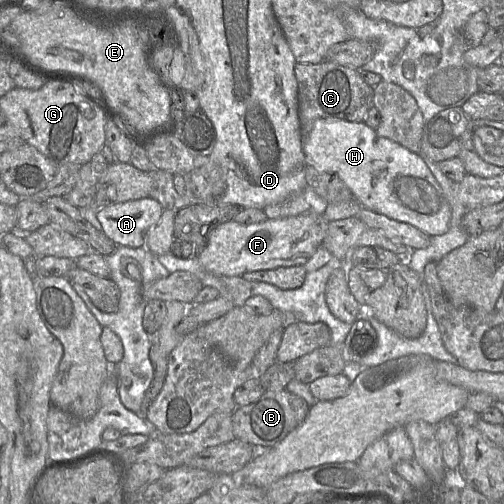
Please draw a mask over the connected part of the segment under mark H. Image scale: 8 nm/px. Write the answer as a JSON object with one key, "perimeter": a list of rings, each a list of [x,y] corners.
{"perimeter":[[[317,119],[310,132],[304,136],[303,152],[306,165],[337,175],[362,207],[408,223],[428,236],[442,235],[448,230],[451,219],[449,202],[424,160],[400,144],[379,136],[375,129],[368,127],[364,122]]]}

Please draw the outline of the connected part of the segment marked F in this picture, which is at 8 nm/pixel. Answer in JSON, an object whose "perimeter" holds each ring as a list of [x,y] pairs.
{"perimeter":[[[313,213],[248,225],[228,221],[210,231],[207,245],[197,259],[207,271],[223,276],[242,277],[245,272],[304,265],[321,246],[328,222]]]}

